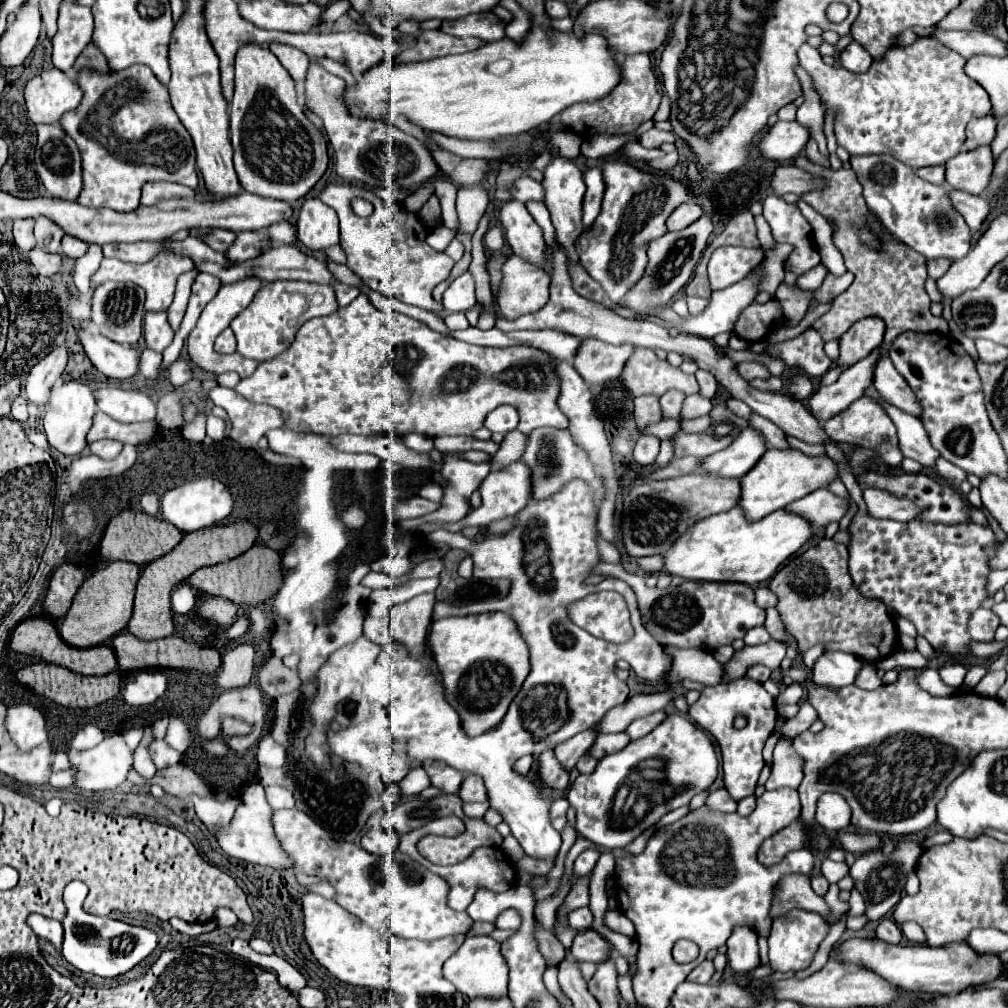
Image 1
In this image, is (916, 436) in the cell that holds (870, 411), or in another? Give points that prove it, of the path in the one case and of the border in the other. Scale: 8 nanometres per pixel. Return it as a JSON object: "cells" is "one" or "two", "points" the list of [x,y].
{"cells":"two","points":[[864,396],[880,403],[891,418],[891,421],[895,424],[898,448],[902,451],[904,458]]}

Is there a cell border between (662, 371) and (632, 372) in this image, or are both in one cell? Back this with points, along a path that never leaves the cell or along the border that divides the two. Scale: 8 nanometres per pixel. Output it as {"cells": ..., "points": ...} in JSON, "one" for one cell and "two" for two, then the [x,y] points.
{"cells":"one","points":[[653,380]]}

